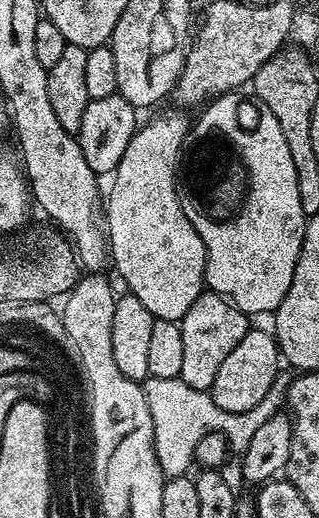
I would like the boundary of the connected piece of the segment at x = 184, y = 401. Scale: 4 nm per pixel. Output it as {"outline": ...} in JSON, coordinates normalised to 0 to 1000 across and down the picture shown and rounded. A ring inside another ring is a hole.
{"outline":[[[887,710],[878,712],[865,726],[859,739],[850,741],[846,751],[834,759],[831,764],[818,772],[812,772],[812,778],[803,780],[799,788],[781,790],[774,795],[762,797],[730,797],[730,795],[708,795],[693,788],[687,782],[674,780],[668,772],[661,772],[661,764],[652,755],[643,753],[624,753],[611,749],[599,749],[596,743],[586,743],[580,736],[574,736],[567,730],[536,730],[536,728],[464,728],[455,732],[455,736],[445,739],[445,745],[451,749],[451,763],[461,764],[461,780],[464,786],[473,792],[473,803],[476,803],[476,815],[480,815],[480,855],[489,857],[489,884],[498,888],[502,903],[514,913],[520,915],[520,921],[571,921],[589,907],[583,907],[592,900],[602,902],[605,880],[611,873],[611,863],[636,846],[655,838],[699,838],[705,840],[705,846],[715,847],[721,853],[721,867],[743,876],[759,876],[768,873],[777,857],[787,857],[787,847],[793,842],[799,842],[803,828],[815,826],[818,820],[828,817],[828,813],[843,811],[859,805],[868,797],[878,797],[903,778],[903,763],[909,745],[918,739],[925,722],[915,712],[906,710]]]}

